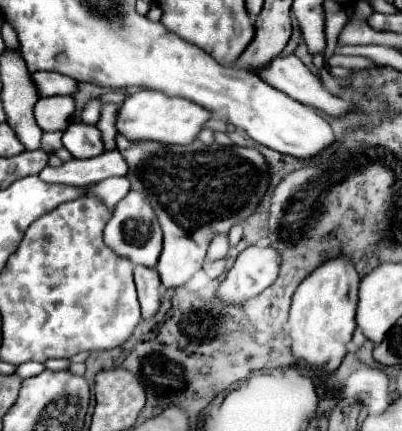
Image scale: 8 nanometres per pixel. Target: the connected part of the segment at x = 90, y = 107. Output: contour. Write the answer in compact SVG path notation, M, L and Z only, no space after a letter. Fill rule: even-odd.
M89 99L89 101L85 103L83 111L81 111L81 119L83 119L85 123L89 123L89 125L95 125L95 123L99 121L101 107L103 107L101 99Z

